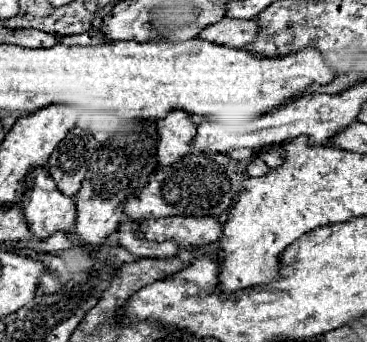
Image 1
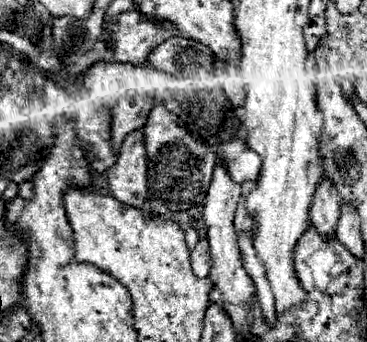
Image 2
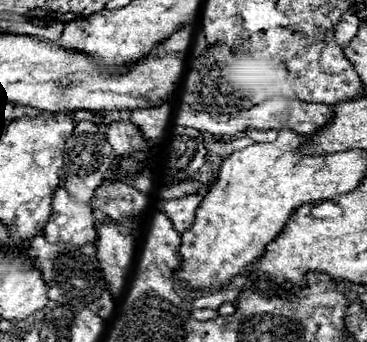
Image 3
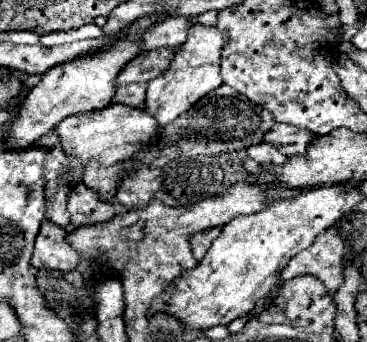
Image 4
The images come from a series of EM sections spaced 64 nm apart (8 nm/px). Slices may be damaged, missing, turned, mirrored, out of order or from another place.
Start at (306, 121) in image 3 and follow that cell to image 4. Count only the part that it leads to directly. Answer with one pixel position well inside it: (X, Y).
(291, 140)

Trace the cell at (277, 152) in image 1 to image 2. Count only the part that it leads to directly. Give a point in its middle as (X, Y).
(198, 256)

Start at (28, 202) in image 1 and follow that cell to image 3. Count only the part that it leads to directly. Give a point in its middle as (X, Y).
(73, 223)

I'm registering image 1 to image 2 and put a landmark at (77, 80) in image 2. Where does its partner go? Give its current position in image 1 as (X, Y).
(94, 274)

